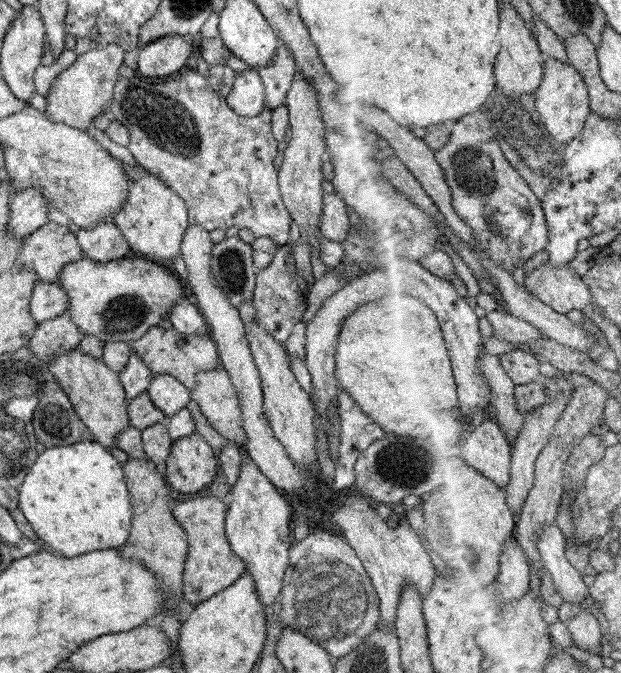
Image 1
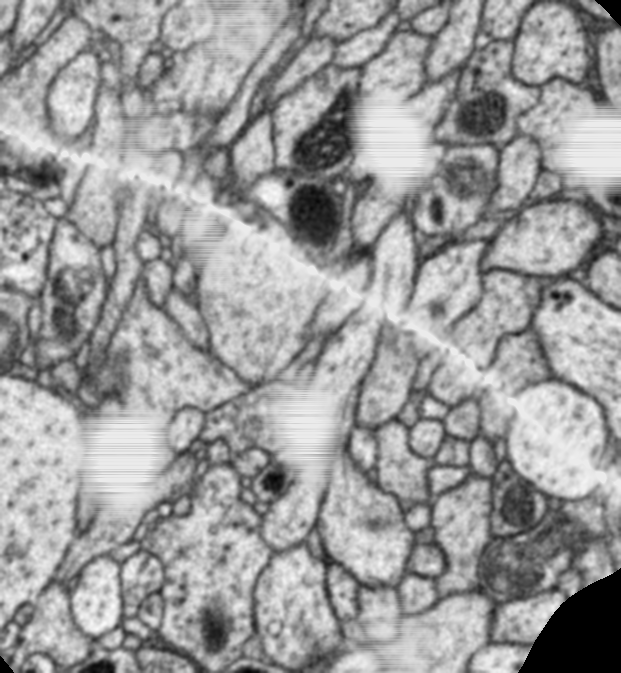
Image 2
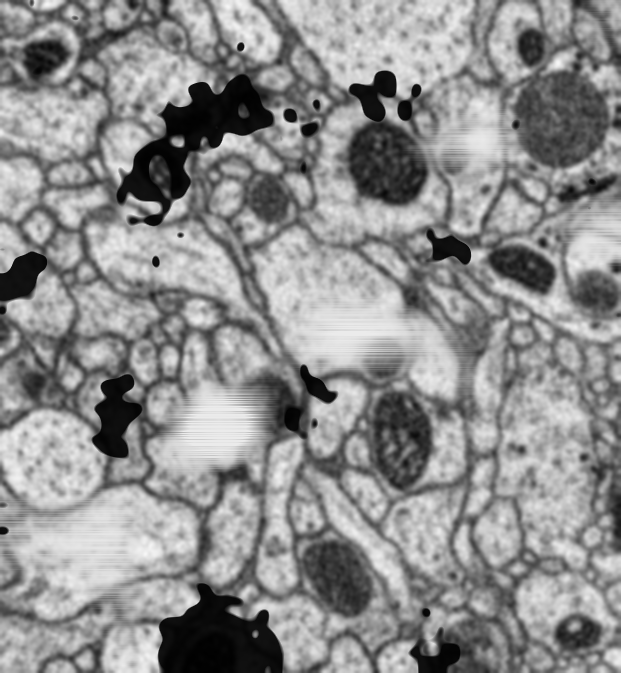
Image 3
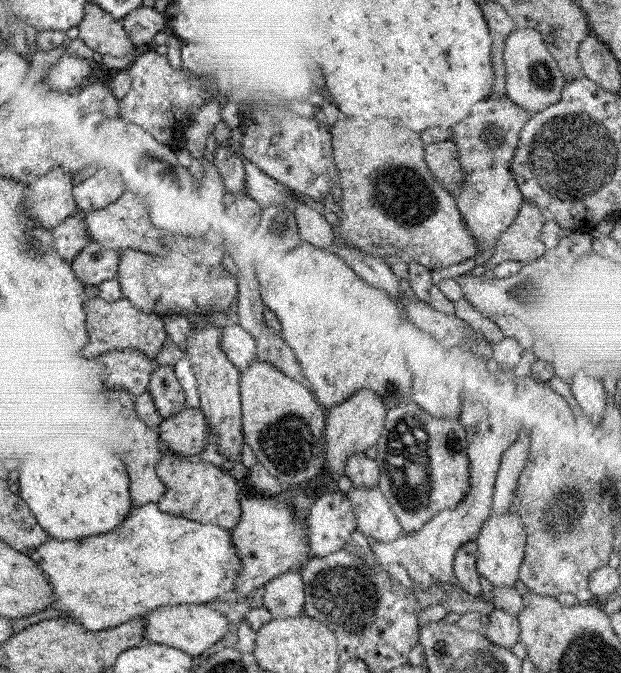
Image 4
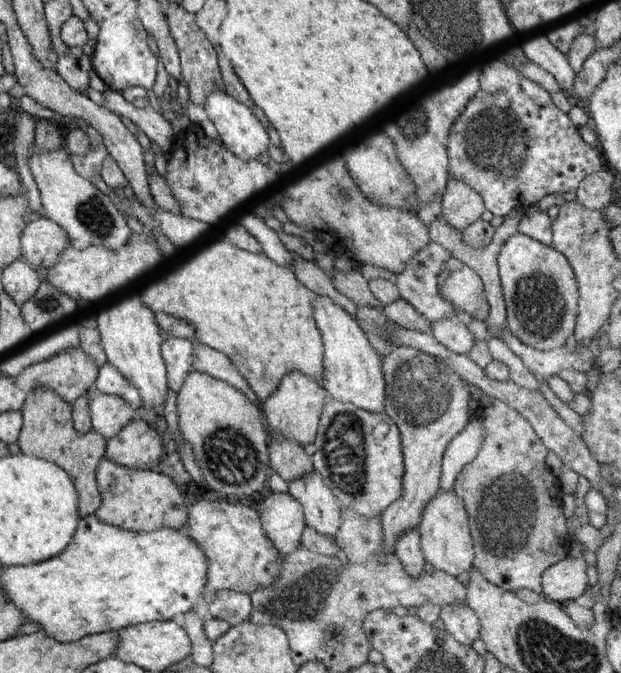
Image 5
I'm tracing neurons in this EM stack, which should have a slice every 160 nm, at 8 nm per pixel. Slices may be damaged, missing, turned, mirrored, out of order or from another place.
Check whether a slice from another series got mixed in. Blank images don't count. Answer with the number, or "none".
none

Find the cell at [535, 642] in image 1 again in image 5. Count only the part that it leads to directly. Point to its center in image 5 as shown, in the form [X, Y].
[446, 543]

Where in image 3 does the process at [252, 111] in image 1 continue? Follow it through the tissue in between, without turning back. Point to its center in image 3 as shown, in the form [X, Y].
[183, 2]

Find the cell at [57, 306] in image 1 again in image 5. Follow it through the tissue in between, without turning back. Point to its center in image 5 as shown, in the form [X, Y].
[20, 280]

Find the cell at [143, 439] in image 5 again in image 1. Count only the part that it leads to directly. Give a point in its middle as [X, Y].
[192, 464]

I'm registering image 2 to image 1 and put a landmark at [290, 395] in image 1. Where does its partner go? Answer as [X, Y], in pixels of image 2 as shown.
[344, 347]

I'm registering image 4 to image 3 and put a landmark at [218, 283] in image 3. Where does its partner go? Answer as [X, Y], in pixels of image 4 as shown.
[236, 311]

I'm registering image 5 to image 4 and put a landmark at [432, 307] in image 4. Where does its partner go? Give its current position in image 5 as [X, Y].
[370, 312]

